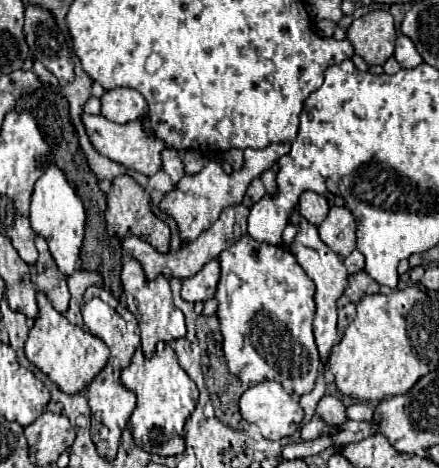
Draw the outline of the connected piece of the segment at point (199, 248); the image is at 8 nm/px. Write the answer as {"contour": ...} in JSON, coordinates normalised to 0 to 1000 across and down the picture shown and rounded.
{"contour":[[[538,438],[538,442],[515,442],[501,459],[501,468],[474,489],[465,494],[446,515],[433,519],[415,519],[415,528],[396,541],[360,541],[342,519],[314,511],[314,506],[292,506],[278,515],[278,528],[287,536],[296,536],[301,549],[310,549],[323,571],[328,571],[328,588],[333,596],[351,596],[360,583],[378,588],[378,592],[405,592],[405,596],[428,596],[437,588],[446,588],[478,553],[492,553],[510,532],[519,532],[533,515],[542,515],[556,498],[560,498],[560,468],[565,468],[565,447],[556,438]]]}

